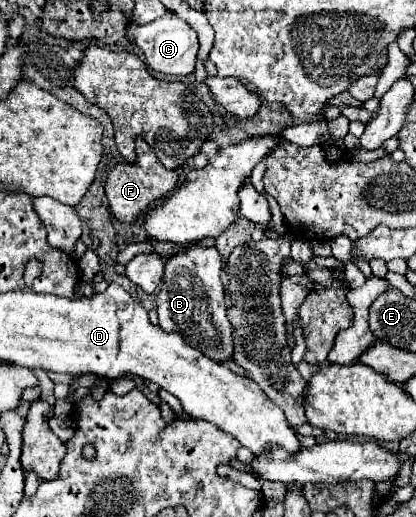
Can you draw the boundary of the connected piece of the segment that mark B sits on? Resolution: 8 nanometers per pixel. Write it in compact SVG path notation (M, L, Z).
M189 245L185 251L171 255L165 261L161 291L157 295L159 327L179 333L185 343L197 347L213 361L231 359L233 339L231 323L225 315L225 289L221 283L221 255L215 247Z

